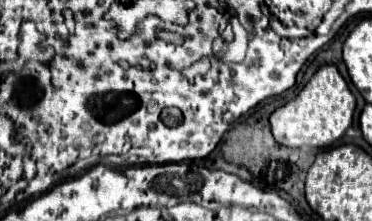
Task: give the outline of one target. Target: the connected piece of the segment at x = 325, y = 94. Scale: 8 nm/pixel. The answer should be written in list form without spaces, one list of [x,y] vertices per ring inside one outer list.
[[[324,65],[314,73],[314,77],[292,101],[278,107],[270,115],[272,135],[280,145],[286,147],[332,147],[332,143],[338,141],[344,131],[352,125],[354,107],[356,99],[350,93],[344,77],[338,73],[336,65]]]

